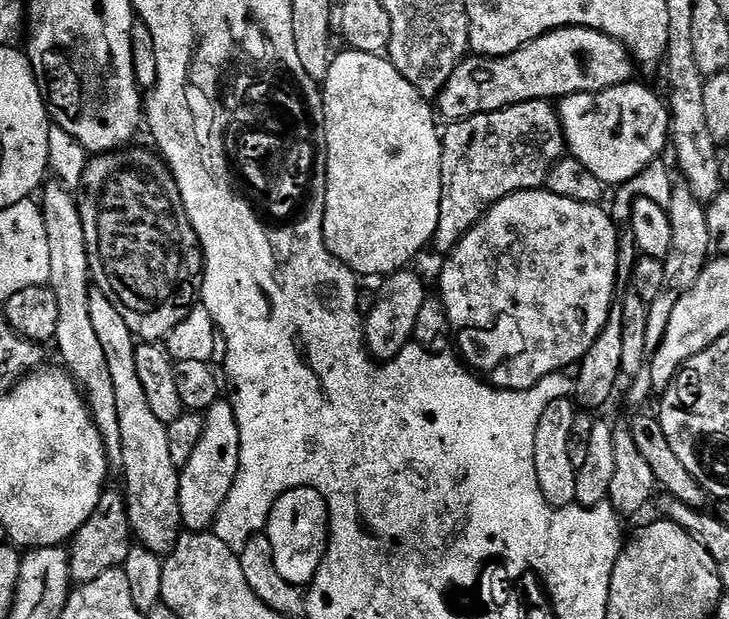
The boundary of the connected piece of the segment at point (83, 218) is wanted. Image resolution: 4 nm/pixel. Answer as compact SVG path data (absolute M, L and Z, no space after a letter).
M117 150L115 152L106 152L96 154L87 161L85 174L81 178L80 189L78 192L78 203L80 206L80 221L86 234L86 250L88 251L88 271L90 280L95 287L110 298L110 303L114 305L114 310L122 314L122 319L126 321L126 326L130 326L132 335L144 342L160 342L168 337L182 322L188 317L197 303L200 287L204 281L204 253L200 250L200 239L196 237L196 231L192 229L192 223L188 217L184 204L180 201L180 191L176 189L175 179L169 172L168 165L164 163L159 155L151 156L148 152L128 152L132 150Z

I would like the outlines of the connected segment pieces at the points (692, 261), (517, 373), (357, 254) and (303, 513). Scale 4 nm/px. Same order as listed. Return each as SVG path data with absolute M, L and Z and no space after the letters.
M678 184L673 187L672 200L669 204L668 217L671 222L671 244L670 254L663 261L665 268L665 291L659 294L656 300L650 302L647 307L646 342L647 351L653 352L661 344L665 336L666 328L669 326L670 315L677 305L679 293L685 292L697 281L710 259L710 236L707 228L705 209L701 201L696 199L692 191L685 184Z
M547 190L516 192L513 196L507 196L499 200L497 204L493 204L476 221L476 225L453 246L451 252L447 253L445 260L448 261L445 262L444 269L440 272L438 294L446 294L444 308L486 308L484 312L478 312L478 314L468 312L468 316L478 316L478 322L482 322L480 318L486 318L486 324L494 324L494 328L488 330L488 332L492 332L492 344L480 344L480 340L484 340L486 330L466 330L466 338L458 338L458 348L461 352L468 348L468 344L476 344L476 348L468 348L468 352L472 352L472 356L476 356L476 352L480 352L480 356L488 356L488 360L492 360L492 356L496 356L496 364L484 364L484 368L496 368L496 372L492 372L486 378L487 383L491 384L493 388L509 388L515 392L523 388L532 388L542 378L546 378L550 374L564 372L571 364L571 368L579 365L590 348L594 346L595 339L606 326L614 297L617 295L616 275L622 268L620 265L620 244L616 241L618 224L612 220L611 215L605 209L604 212L602 209L600 204L574 202L570 198L562 198Z
M341 50L332 57L332 65L322 82L324 88L324 100L322 96L322 107L324 109L324 123L322 125L322 136L324 132L324 148L322 147L322 176L324 172L324 187L322 193L325 198L325 222L324 241L338 258L356 273L357 277L380 276L387 278L394 272L398 272L409 267L408 264L424 247L433 243L436 231L438 230L438 218L440 217L440 203L442 202L442 186L444 185L444 175L442 174L442 150L444 141L441 129L436 129L437 113L432 108L425 96L417 90L415 86L402 74L398 74L396 67L392 65L387 55L374 53L362 53L353 50Z
M313 488L292 489L282 494L269 512L266 535L273 547L278 574L297 586L311 584L320 573L320 563L328 548L328 503L324 496Z

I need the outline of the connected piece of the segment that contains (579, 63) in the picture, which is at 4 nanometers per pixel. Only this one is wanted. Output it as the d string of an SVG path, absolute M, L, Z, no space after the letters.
M553 28L536 40L523 44L505 56L469 55L461 60L460 65L450 74L446 86L438 97L438 112L445 121L455 122L477 116L483 112L497 112L527 100L551 100L583 92L604 92L619 84L627 84L633 79L634 61L628 47L605 32L593 28Z

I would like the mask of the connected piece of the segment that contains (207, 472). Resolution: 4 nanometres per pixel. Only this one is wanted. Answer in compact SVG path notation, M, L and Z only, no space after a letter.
M219 398L203 413L203 418L204 430L180 473L180 522L189 532L206 532L215 525L222 502L228 500L230 486L234 486L240 461L238 422L229 401Z

